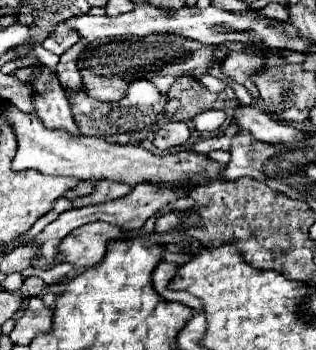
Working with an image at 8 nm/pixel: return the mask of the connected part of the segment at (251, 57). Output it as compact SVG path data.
M230 52L226 56L226 60L222 62L222 74L232 78L234 82L242 84L249 91L251 96L255 99L259 97L259 92L251 80L251 75L257 74L262 70L264 64L264 54L262 52Z

